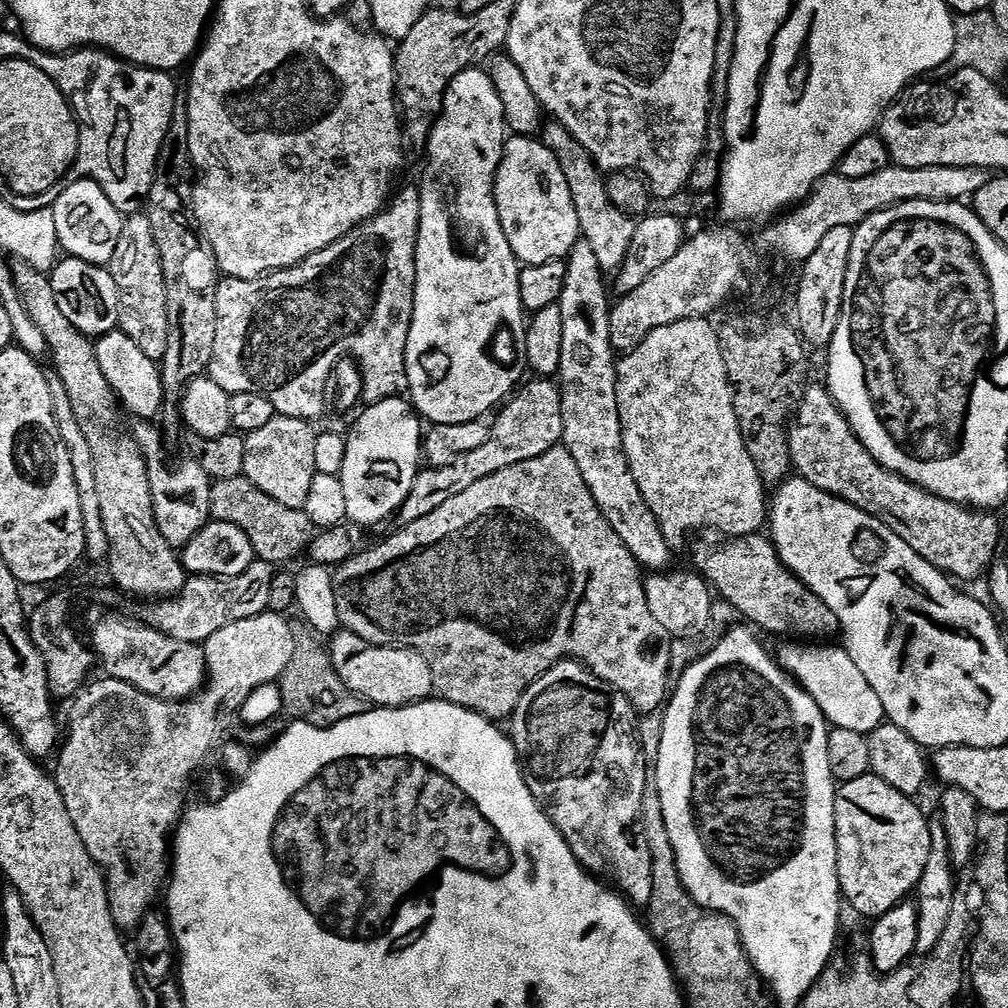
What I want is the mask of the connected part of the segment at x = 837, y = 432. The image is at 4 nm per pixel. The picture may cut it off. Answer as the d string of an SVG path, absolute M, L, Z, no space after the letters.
M809 386L804 389L804 396L798 402L794 419L788 428L788 445L792 466L799 479L809 480L811 484L818 486L818 490L850 502L858 506L858 510L878 518L878 522L894 530L894 534L898 534L898 538L902 538L902 542L906 542L910 550L926 558L930 566L934 566L945 576L949 578L958 576L962 582L975 580L983 577L997 559L996 551L1000 548L1000 524L992 517L995 515L988 510L969 510L963 504L955 504L946 498L935 496L924 488L919 488L917 484L912 484L896 472L888 472L870 454L870 450L862 446L847 416L836 404L827 387Z

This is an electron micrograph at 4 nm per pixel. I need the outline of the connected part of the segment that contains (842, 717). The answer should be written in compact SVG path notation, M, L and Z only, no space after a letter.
M784 642L778 651L778 663L800 687L818 702L818 710L822 710L825 720L832 728L842 730L858 730L870 733L880 724L885 723L886 717L882 698L874 694L874 686L866 682L862 670L854 666L854 658L842 646L823 648L820 642Z

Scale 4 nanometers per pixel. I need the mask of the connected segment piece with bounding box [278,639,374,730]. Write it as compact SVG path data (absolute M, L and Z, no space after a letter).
M301 639L296 645L290 666L280 675L280 702L285 713L289 712L296 720L305 720L313 729L326 730L341 725L345 720L372 711L374 705L354 694L342 682L334 670L332 657L327 647L319 648L312 640Z

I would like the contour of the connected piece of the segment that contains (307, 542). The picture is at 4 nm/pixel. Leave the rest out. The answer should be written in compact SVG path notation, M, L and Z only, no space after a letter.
M246 477L226 478L215 481L210 490L210 510L212 520L230 522L230 526L238 526L246 538L250 538L250 546L254 546L257 560L265 560L273 566L288 566L295 556L300 556L312 547L317 529L302 508L282 506L282 502L274 502L270 494L262 494L254 482Z

